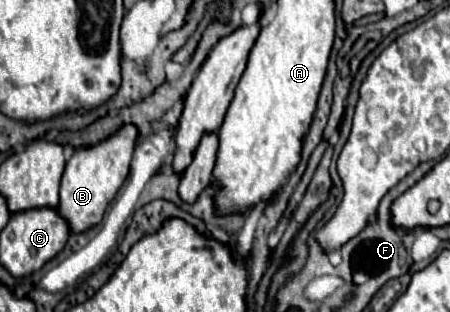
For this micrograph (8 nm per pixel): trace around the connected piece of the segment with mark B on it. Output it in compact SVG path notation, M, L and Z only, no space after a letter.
M123 124L115 134L107 136L95 146L81 146L67 160L63 180L61 180L61 200L59 212L69 222L73 232L83 232L103 220L103 214L123 182L129 176L129 166L133 158L133 148L137 142L137 126Z

